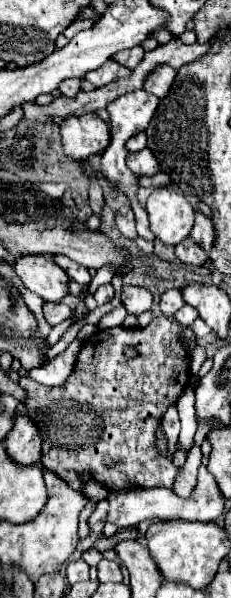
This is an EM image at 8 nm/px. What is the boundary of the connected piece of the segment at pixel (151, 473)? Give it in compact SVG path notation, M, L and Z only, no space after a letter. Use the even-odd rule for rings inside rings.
M157 316L151 320L147 328L109 328L99 330L93 336L89 336L81 352L77 356L79 364L75 366L73 374L67 378L67 382L59 388L47 388L37 384L31 378L21 378L19 386L27 392L27 400L23 402L23 412L35 420L35 424L41 430L43 436L43 458L41 464L47 470L57 472L63 480L67 480L75 490L81 490L79 474L87 474L89 466L93 462L93 478L109 488L109 492L123 492L123 490L135 490L135 488L173 488L177 474L181 472L181 466L173 464L173 454L163 454L157 448L157 428L161 426L163 414L169 410L171 404L177 404L177 400L183 394L183 388L189 384L189 344L181 340L183 328L165 316ZM133 346L139 348L137 358L127 358L125 348ZM67 402L71 402L75 408L67 410ZM85 414L97 416L99 424L93 420L85 420Z

